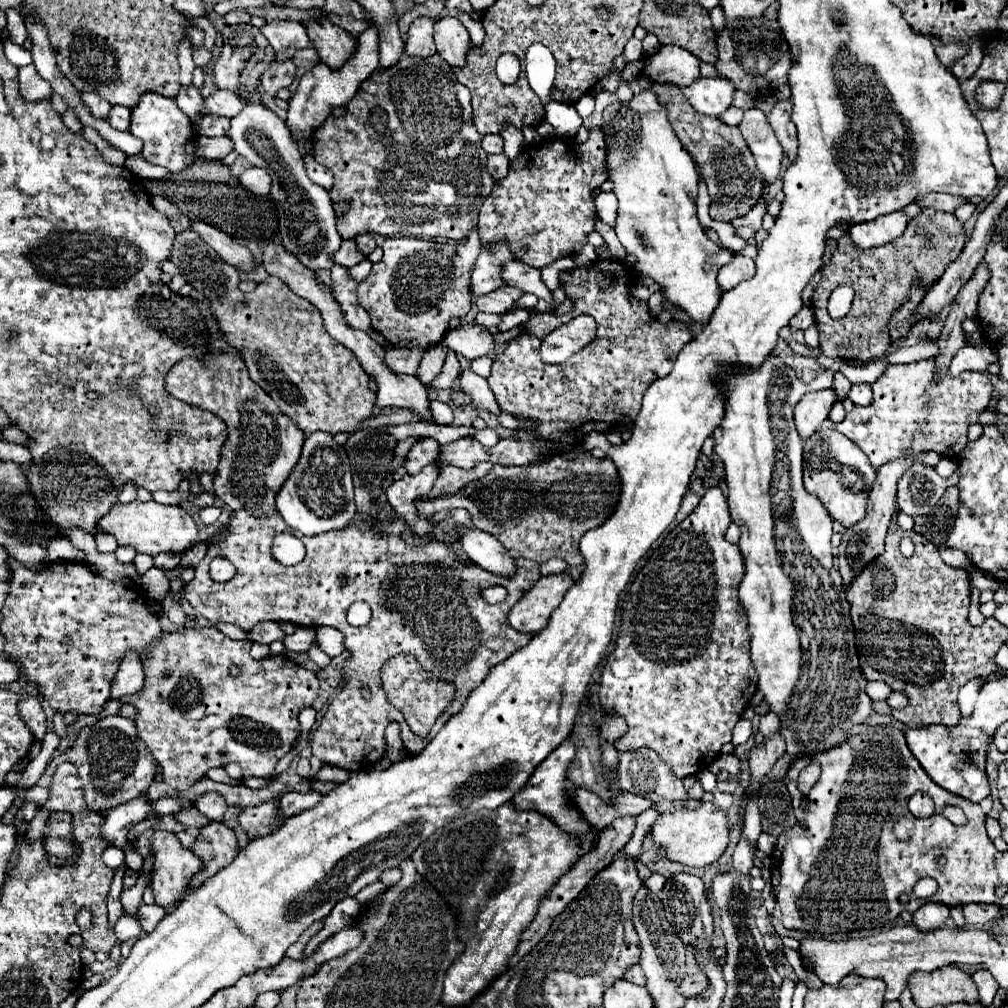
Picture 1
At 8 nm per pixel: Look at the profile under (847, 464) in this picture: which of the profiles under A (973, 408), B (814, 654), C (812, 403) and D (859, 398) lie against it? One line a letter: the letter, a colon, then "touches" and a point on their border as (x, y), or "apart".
A: touches (857, 446)
B: touches (808, 491)
C: touches (811, 435)
D: apart

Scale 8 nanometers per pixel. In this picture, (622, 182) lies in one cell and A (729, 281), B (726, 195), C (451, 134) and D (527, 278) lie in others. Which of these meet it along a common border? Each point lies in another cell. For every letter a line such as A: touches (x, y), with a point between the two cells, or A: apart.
A: touches (719, 270)
B: touches (674, 131)
C: apart
D: apart

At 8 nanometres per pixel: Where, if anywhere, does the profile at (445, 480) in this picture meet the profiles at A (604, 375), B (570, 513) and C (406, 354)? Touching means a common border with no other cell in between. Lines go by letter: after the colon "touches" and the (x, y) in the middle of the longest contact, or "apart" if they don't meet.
A: touches (466, 469)
B: touches (457, 490)
C: apart

